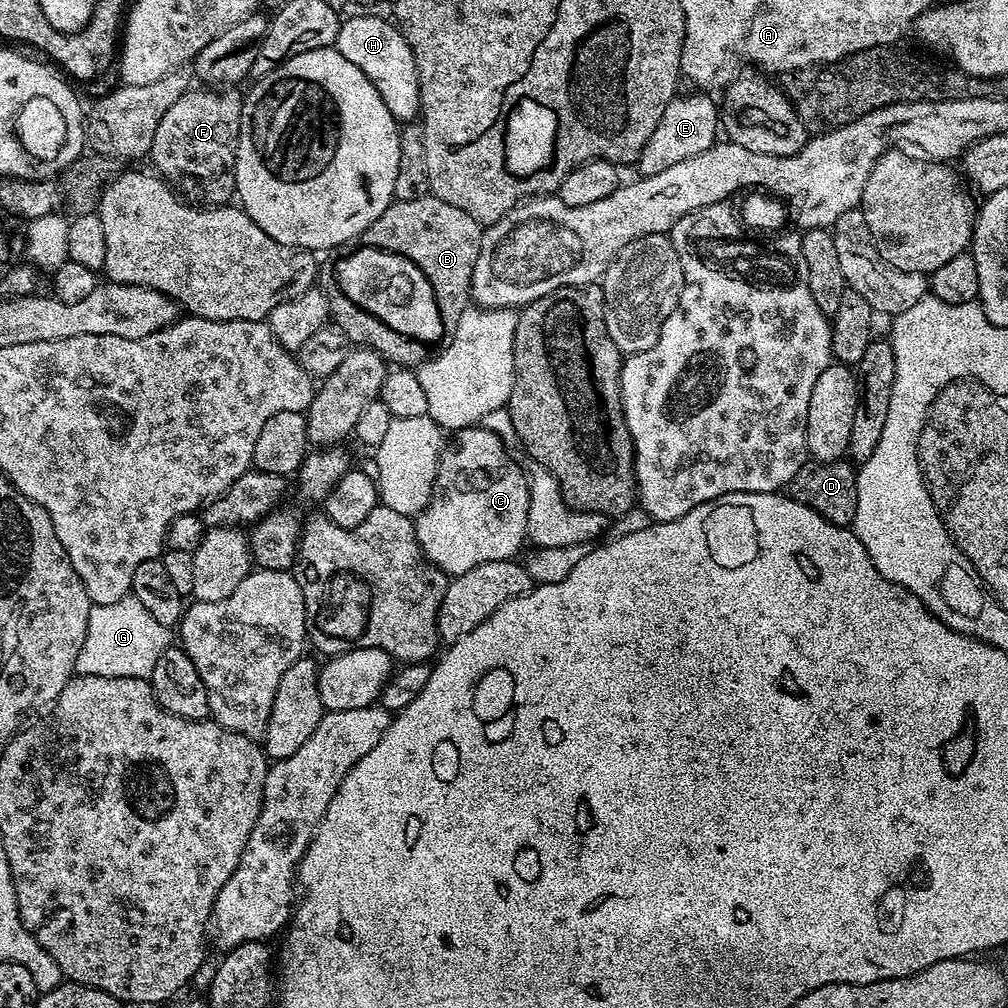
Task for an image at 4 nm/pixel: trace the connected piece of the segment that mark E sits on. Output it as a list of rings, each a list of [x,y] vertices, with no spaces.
[[[696,94],[700,96],[688,96],[677,98],[666,106],[666,114],[662,114],[662,122],[654,129],[654,134],[650,134],[650,142],[642,150],[638,161],[640,176],[653,176],[666,170],[669,166],[674,166],[678,162],[683,162],[685,158],[694,158],[710,146],[717,143],[718,129],[722,124],[722,116],[718,111],[718,104],[711,100],[711,95]]]

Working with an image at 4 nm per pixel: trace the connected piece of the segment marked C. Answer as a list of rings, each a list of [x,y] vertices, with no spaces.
[[[483,426],[461,428],[440,453],[436,485],[424,511],[415,517],[418,539],[424,540],[444,579],[440,602],[454,593],[457,578],[482,562],[511,560],[526,544],[530,505],[529,477],[508,453],[509,445]]]

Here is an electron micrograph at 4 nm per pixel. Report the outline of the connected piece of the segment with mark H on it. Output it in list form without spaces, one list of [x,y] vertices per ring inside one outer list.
[[[372,17],[345,19],[338,30],[334,47],[342,54],[342,58],[346,58],[346,62],[354,62],[354,66],[358,66],[358,70],[362,70],[362,74],[374,82],[378,94],[382,94],[382,102],[386,102],[386,110],[394,114],[396,121],[417,119],[420,111],[420,87],[414,54],[392,20]]]

